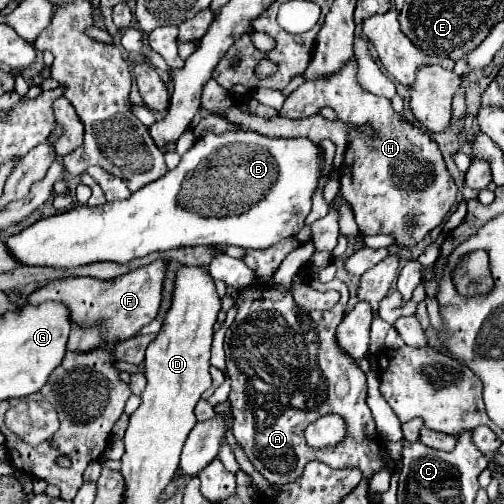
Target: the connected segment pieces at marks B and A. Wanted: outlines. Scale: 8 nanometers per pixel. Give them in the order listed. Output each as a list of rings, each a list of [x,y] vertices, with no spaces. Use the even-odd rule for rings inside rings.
[[[227,132],[221,136],[207,134],[199,138],[183,156],[175,170],[161,180],[143,186],[127,200],[105,202],[101,206],[77,206],[43,220],[37,220],[23,232],[7,240],[11,254],[27,266],[77,268],[93,262],[129,262],[153,252],[165,252],[181,246],[243,246],[269,248],[287,236],[295,236],[311,212],[311,196],[319,180],[321,148],[307,138],[285,140],[267,138],[257,132]]]
[[[337,278],[327,284],[319,280],[311,280],[309,284],[317,290],[339,290],[341,300],[327,312],[305,312],[295,306],[291,294],[279,294],[271,284],[255,284],[245,290],[245,298],[239,302],[237,318],[225,334],[227,372],[231,378],[229,402],[233,410],[233,436],[243,446],[247,458],[253,458],[253,466],[269,482],[289,484],[297,480],[305,464],[311,460],[319,460],[331,468],[359,466],[363,476],[371,478],[381,468],[379,456],[383,452],[383,446],[379,444],[381,440],[377,438],[375,420],[367,406],[367,380],[359,366],[349,366],[349,358],[345,358],[345,354],[341,354],[341,350],[337,350],[337,344],[333,342],[335,328],[345,314],[349,290],[345,282]],[[325,414],[343,416],[349,434],[337,446],[329,446],[325,450],[309,448],[303,432],[311,422],[319,420]]]

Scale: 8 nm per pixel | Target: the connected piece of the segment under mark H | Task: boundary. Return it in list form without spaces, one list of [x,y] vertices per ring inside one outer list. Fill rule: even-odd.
[[[353,56],[341,70],[329,76],[305,80],[285,98],[279,116],[297,120],[317,114],[321,106],[331,106],[337,112],[337,118],[351,126],[349,146],[341,166],[341,196],[353,208],[359,234],[393,234],[397,244],[411,248],[449,214],[455,204],[457,186],[445,168],[439,146],[429,138],[429,134],[425,134],[415,122],[397,114],[389,98],[379,98],[367,92],[357,82],[357,70],[357,58]],[[363,124],[371,126],[375,134],[361,134],[357,128]]]

